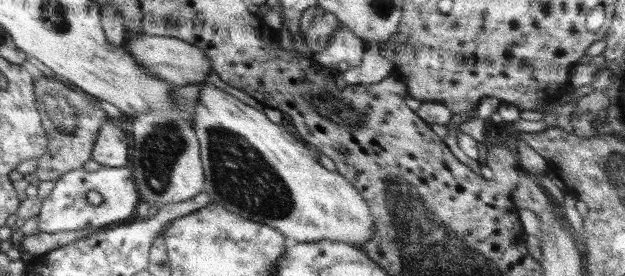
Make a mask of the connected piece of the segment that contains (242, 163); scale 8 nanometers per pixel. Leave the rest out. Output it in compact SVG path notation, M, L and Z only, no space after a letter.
M205 80L194 85L198 85L201 91L193 110L192 127L200 143L205 177L203 192L212 198L214 204L224 204L228 212L240 218L274 228L286 238L285 246L290 248L296 243L323 239L358 247L374 237L373 216L362 195L338 172L323 168L317 162L313 149L284 132L284 127L270 121L263 111L246 105L211 82Z

